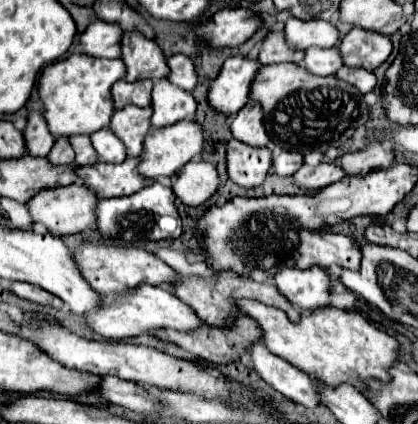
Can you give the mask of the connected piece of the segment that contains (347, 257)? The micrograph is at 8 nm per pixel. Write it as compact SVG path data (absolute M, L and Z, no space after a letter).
M300 230L300 244L298 244L298 254L294 256L298 268L330 268L330 266L340 266L348 270L358 270L360 268L360 246L354 242L350 236L334 234L334 232L310 232L310 230Z

